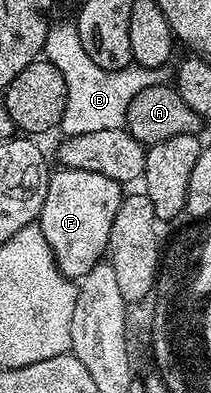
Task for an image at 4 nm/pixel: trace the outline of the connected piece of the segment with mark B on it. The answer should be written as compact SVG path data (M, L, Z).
M69 20L58 25L53 24L49 28L43 56L45 60L54 63L66 81L66 110L58 126L65 136L123 128L126 111L129 110L134 96L146 87L159 84L160 81L157 70L144 68L135 63L118 71L98 67L98 63L87 55L75 22Z

